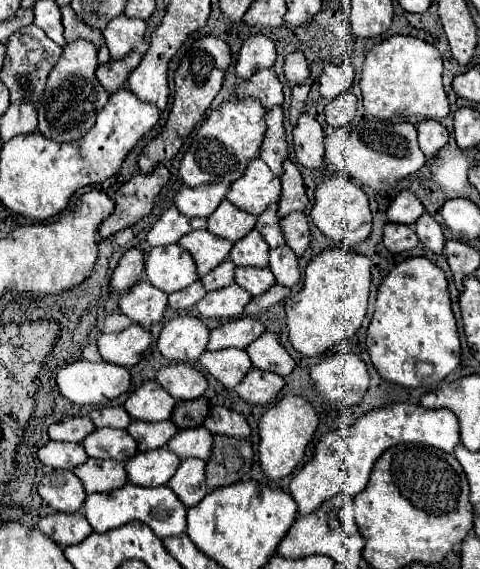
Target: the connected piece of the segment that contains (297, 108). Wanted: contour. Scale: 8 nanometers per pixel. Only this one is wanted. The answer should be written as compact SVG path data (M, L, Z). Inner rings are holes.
M296 85L292 87L292 105L290 105L290 123L292 127L296 125L298 117L306 111L306 97L308 97L308 91L310 91L310 85Z

